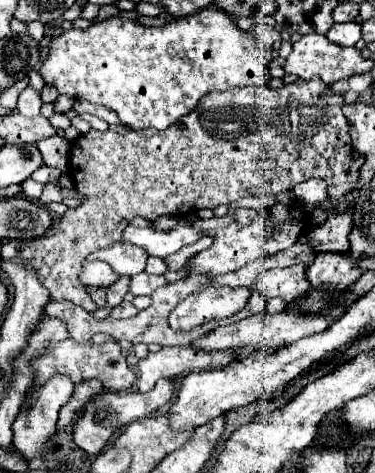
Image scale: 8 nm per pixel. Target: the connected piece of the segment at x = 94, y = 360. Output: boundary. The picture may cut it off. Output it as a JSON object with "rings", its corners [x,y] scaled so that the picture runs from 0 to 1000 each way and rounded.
{"rings":[[[176,717],[176,721],[160,721],[160,725],[144,725],[139,738],[91,763],[91,776],[96,776],[96,801],[91,810],[117,810],[133,793],[144,789],[165,789],[165,793],[181,793],[197,810],[213,810],[219,801],[251,801],[261,797],[277,814],[283,827],[341,827],[357,818],[363,810],[363,793],[357,784],[341,776],[336,767],[336,755],[325,751],[325,734],[315,721],[288,721],[288,725],[245,725],[245,721],[229,721],[229,725],[208,725],[197,717]]]}

